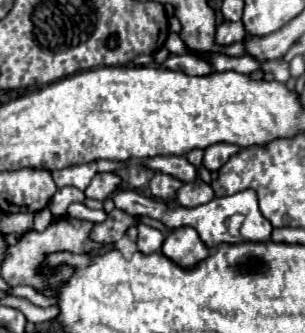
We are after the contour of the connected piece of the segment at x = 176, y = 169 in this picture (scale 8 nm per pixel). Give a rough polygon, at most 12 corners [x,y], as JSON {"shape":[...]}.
{"shape":[[186,156],[142,160],[152,170],[194,182],[198,168]]}

